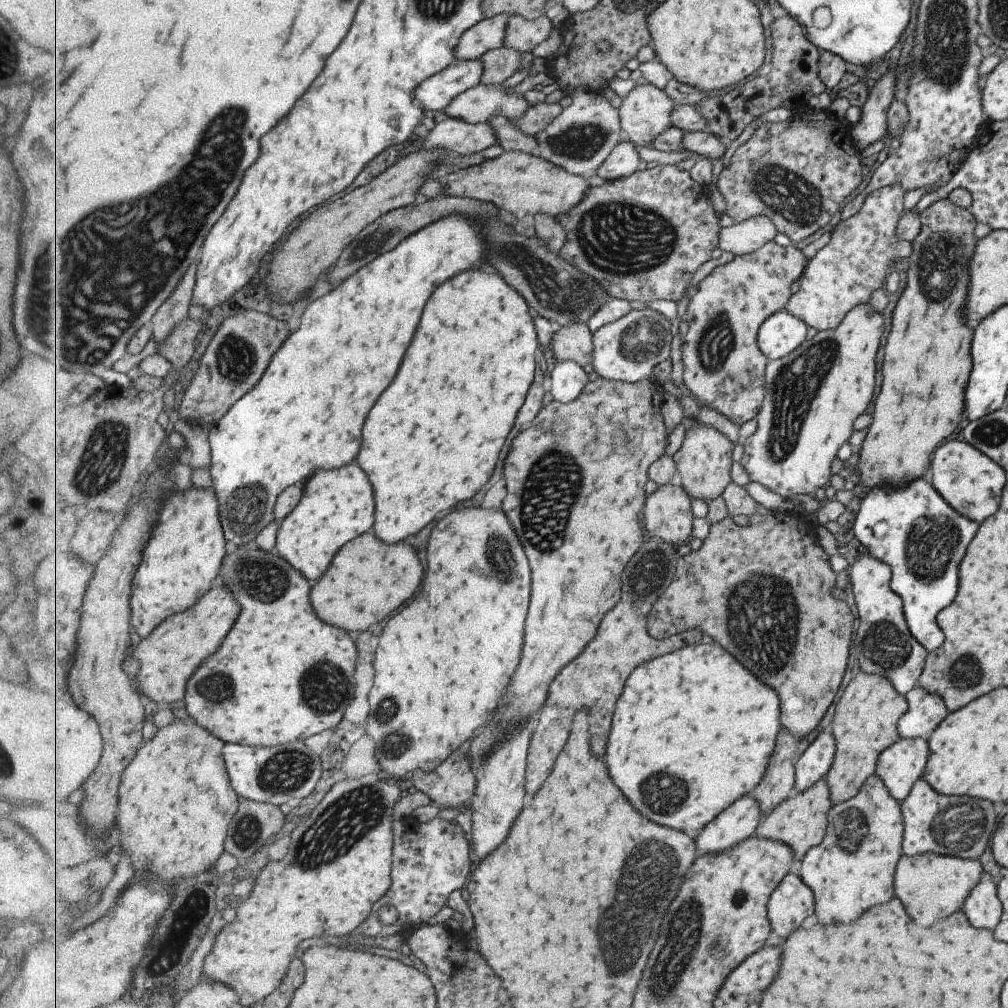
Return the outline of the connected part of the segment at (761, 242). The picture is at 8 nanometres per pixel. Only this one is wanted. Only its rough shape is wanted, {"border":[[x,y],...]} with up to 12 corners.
{"border":[[771,218],[722,227],[718,248],[749,254],[775,240]]}

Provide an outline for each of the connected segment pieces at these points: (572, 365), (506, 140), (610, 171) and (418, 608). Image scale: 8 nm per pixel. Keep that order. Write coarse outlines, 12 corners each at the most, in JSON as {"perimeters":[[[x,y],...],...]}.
{"perimeters":[[[558,361],[550,392],[559,402],[573,402],[589,382],[583,366]],[[508,117],[487,122],[497,131],[497,144],[507,152],[537,154],[539,142]],[[633,141],[619,143],[596,174],[605,182],[633,176],[641,156]],[[503,510],[435,526],[375,656],[399,780],[488,724],[521,664],[529,560]]]}

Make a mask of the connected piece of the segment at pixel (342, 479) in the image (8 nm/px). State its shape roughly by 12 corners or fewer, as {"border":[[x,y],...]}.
{"border":[[358,462],[320,469],[281,522],[277,554],[319,580],[373,530]]}

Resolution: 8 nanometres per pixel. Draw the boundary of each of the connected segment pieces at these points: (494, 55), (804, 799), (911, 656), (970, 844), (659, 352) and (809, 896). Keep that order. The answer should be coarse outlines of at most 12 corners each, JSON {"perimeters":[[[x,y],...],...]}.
{"perimeters":[[[501,47],[486,52],[480,84],[505,82],[523,66],[523,54]],[[825,777],[779,804],[756,835],[796,851],[824,840],[832,808]],[[864,550],[848,575],[865,674],[897,694],[916,686],[927,652],[909,632],[890,568]],[[922,777],[900,803],[901,852],[978,858],[991,802],[937,794]],[[631,309],[593,334],[599,377],[653,378],[676,321]],[[791,872],[769,901],[781,938],[813,914],[813,889]]]}

